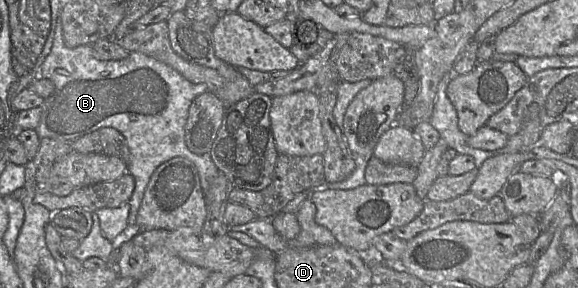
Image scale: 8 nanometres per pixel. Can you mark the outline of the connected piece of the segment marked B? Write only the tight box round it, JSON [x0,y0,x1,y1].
[36,17,219,241]

